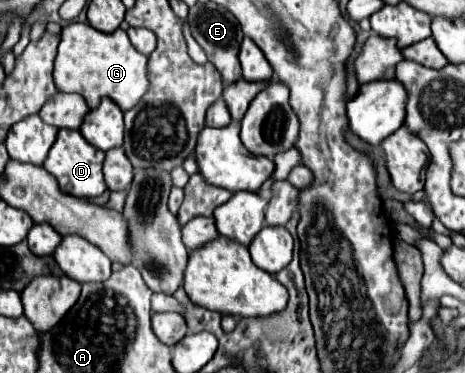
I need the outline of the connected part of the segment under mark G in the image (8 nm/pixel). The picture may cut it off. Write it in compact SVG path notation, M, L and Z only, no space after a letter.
M72 22L60 32L58 56L54 62L54 84L62 92L76 92L84 96L88 108L96 108L100 98L108 96L126 112L138 104L148 88L146 62L148 58L136 52L122 28L114 30L112 34L104 34L94 30L90 24Z

